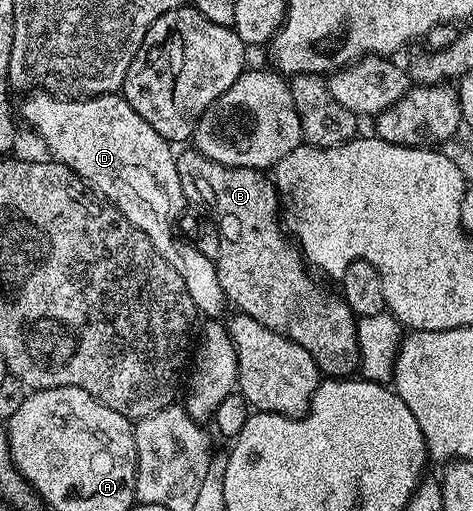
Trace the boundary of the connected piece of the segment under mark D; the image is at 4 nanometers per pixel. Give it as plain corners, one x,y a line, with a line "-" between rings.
30,91
25,94
26,97
22,101
22,113
20,109
20,117
26,121
30,121
30,125
36,132
42,136
42,141
51,149
53,160
60,161
62,164
69,167
69,169
76,175
80,175
82,180
98,194
99,197
105,197
106,200
113,203
114,206
120,210
124,215
124,219
128,219
128,223
132,223
140,231
144,231
144,235
148,235
148,239
152,243
152,247
156,247
156,251
170,264
176,271
176,275
180,275
180,279
184,279
184,287
188,287
188,295
192,298
195,310
199,314
203,313
203,318
206,319
218,319
223,315
222,312
228,309
228,302
224,295
224,287
220,287
220,279
218,278
218,267
215,258
208,255
200,255
200,251
196,251
196,247
190,244
189,240
185,236
180,235
179,230
176,228
176,221
174,225
174,217
181,218
183,216
182,208
188,205
184,191
180,187
180,175
176,171
176,153
173,149
171,142
167,141
165,137
162,137
150,126
144,119
140,119
140,115
136,115
136,111
133,107
127,103
126,98
118,93
100,93
96,97
83,97
81,99
67,99
62,95
55,95
52,93
43,93
41,91

